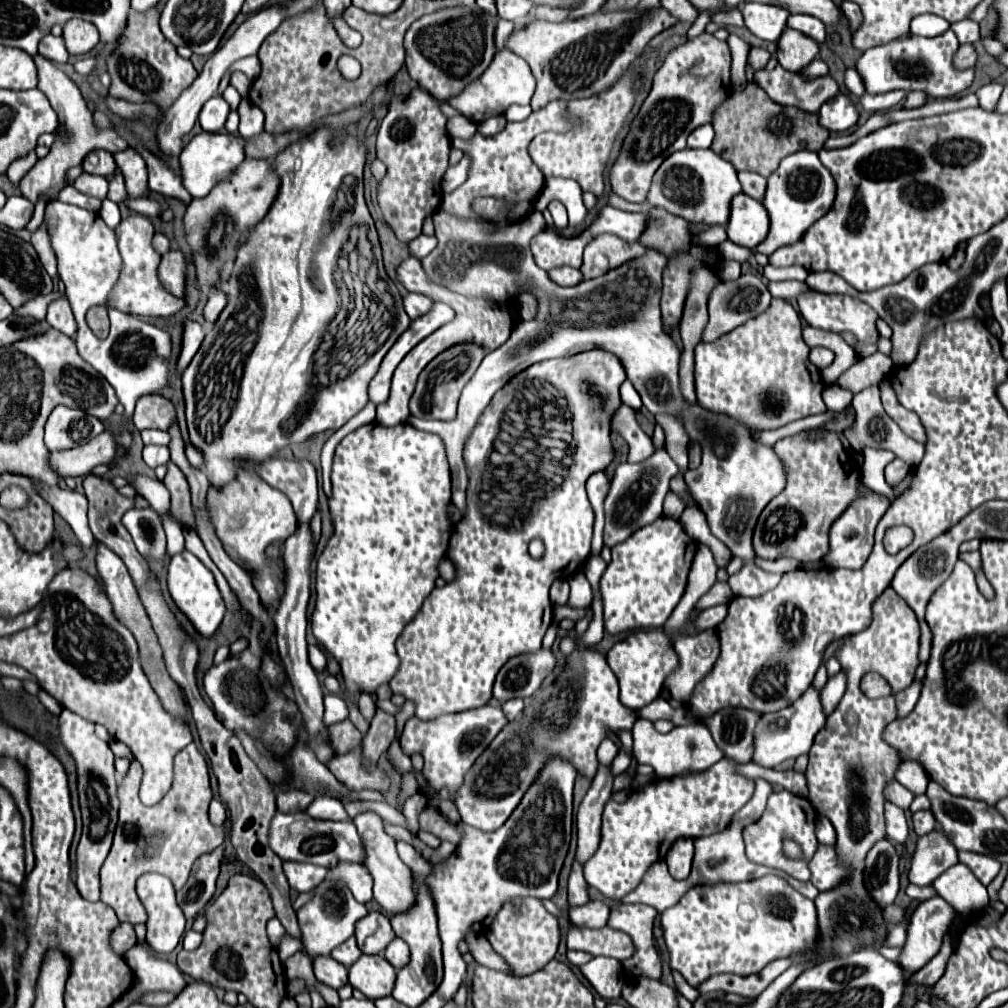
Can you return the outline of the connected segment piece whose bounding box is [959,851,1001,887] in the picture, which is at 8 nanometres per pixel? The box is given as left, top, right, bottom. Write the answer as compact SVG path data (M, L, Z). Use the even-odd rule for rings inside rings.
M959 851L959 861L965 863L975 877L987 887L1001 871L1001 863L995 861L993 857L987 855L979 855L979 853L969 853L969 851Z

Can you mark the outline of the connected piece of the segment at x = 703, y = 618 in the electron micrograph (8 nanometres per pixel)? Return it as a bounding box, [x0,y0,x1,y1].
[693,605,727,631]

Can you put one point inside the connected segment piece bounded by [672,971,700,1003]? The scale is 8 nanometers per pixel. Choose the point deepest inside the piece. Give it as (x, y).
(690, 993)

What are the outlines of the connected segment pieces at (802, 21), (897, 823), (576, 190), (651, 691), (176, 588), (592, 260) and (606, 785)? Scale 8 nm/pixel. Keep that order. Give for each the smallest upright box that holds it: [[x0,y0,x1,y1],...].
[[787,15,827,43],[885,803,909,845],[535,178,587,227],[607,631,679,711],[167,551,227,637],[581,235,645,279],[577,765,615,863]]

